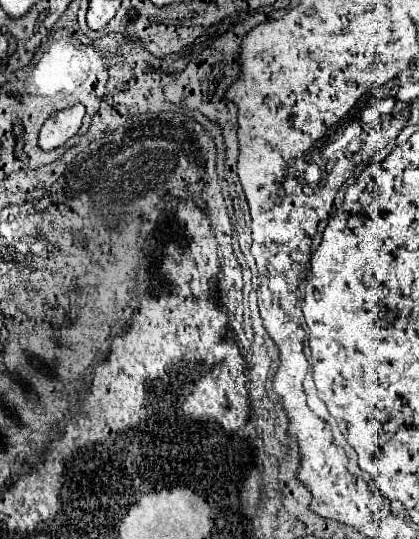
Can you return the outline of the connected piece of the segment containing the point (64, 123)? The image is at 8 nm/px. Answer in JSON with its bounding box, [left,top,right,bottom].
[39,104,85,150]

